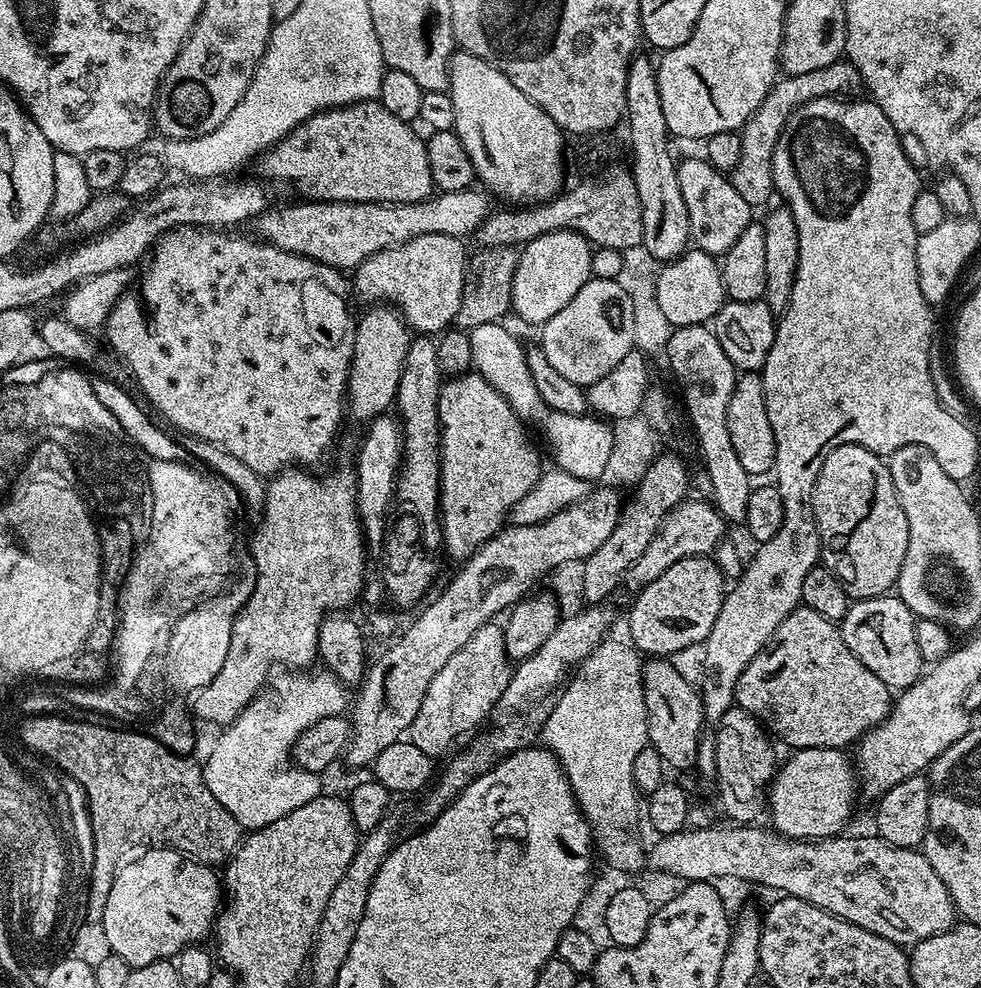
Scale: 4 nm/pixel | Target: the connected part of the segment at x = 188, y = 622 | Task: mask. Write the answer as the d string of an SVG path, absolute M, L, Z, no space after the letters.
M251 551L245 556L240 556L236 566L240 566L240 580L236 580L230 590L226 590L220 598L208 602L200 610L198 604L191 609L185 609L182 614L182 622L176 628L176 634L172 634L170 654L168 654L168 678L172 678L172 686L189 688L194 694L206 687L212 679L222 670L222 662L226 662L226 650L230 650L230 634L232 623L236 615L243 608L244 603L250 598L256 581L256 560Z

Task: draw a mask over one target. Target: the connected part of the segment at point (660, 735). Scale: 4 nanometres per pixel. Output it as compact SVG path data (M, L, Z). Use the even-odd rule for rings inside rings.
M652 658L644 664L644 697L648 742L669 769L689 768L696 763L700 737L705 731L704 711L697 685L692 684L668 658Z

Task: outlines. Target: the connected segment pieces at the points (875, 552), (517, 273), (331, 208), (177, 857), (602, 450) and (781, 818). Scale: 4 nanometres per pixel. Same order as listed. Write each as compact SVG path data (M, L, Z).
M861 444L830 450L814 486L812 509L818 522L823 567L835 574L853 597L891 593L906 558L908 523L887 463Z
M558 230L554 234L542 234L534 242L519 249L517 268L514 270L511 311L517 312L528 324L543 326L582 286L586 286L592 275L594 248L582 234L570 230Z
M476 186L433 194L413 204L308 200L300 202L304 204L284 204L281 208L269 206L253 218L250 228L253 237L278 246L278 250L317 260L331 268L355 270L366 258L402 242L410 242L410 238L418 238L418 234L469 237L493 211L491 202L489 193Z
M149 848L138 858L116 871L110 894L106 894L104 912L98 916L105 927L106 941L111 955L122 958L129 969L150 966L150 962L172 960L190 944L209 939L216 917L222 907L222 880L211 867L197 860L185 858L181 852L169 848Z
M499 321L490 322L469 331L473 369L503 394L520 420L530 426L534 424L544 434L554 456L553 463L558 468L585 482L594 482L592 480L598 477L601 479L613 451L613 427L592 414L580 416L550 411L530 375L525 345L522 346L502 325Z
M797 748L791 755L792 757L790 757L785 764L783 761L783 763L777 767L775 776L770 783L770 787L767 789L766 808L769 813L772 811L771 827L784 836L789 836L795 840L827 840L830 836L841 835L841 833L847 829L844 827L847 826L848 819L852 816L852 803L856 800L856 792L858 796L858 773L853 761L850 759L849 753L839 748Z

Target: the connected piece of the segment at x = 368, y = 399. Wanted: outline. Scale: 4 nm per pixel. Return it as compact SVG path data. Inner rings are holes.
M372 306L368 313L363 317L362 315L356 322L356 337L354 338L354 354L352 355L352 365L348 371L348 387L346 389L346 412L349 417L353 416L356 420L364 420L363 422L371 422L376 419L377 416L385 413L388 408L393 407L396 399L396 391L398 390L398 382L402 378L402 370L404 369L404 363L406 362L406 350L410 346L410 342L413 338L413 333L410 331L407 324L404 323L404 317L396 311L392 306Z

